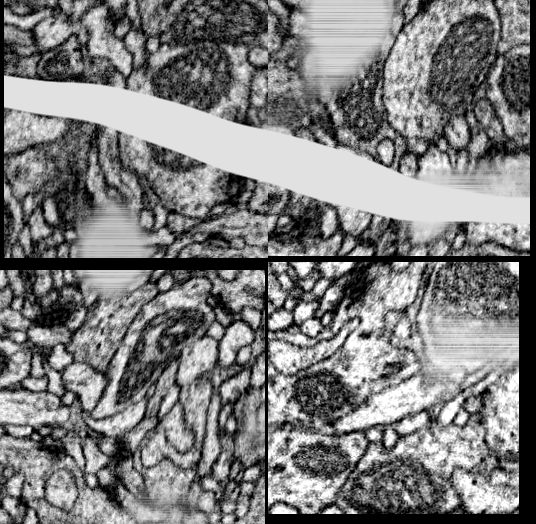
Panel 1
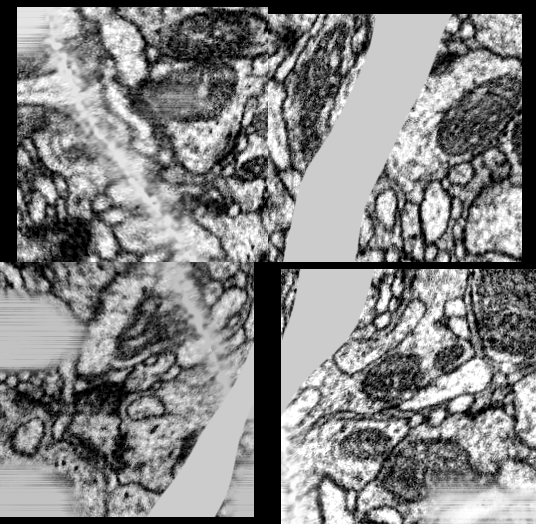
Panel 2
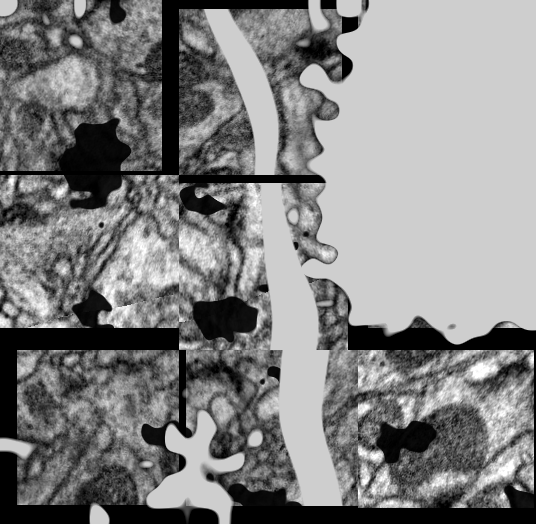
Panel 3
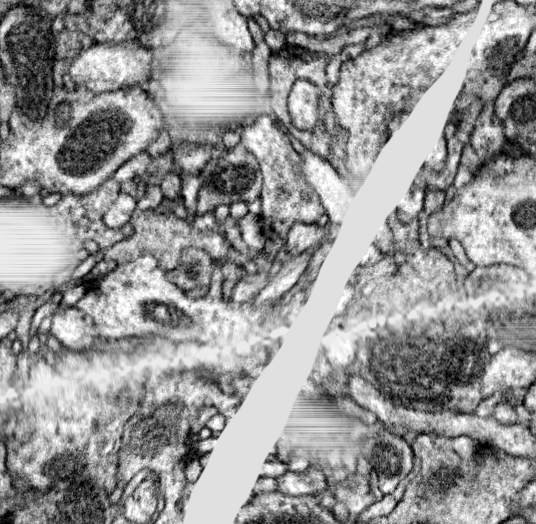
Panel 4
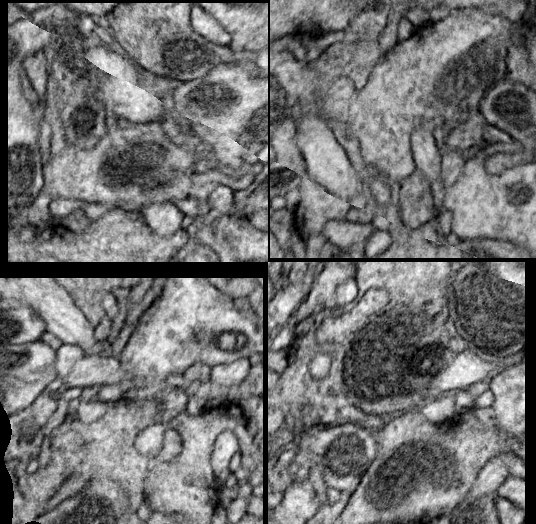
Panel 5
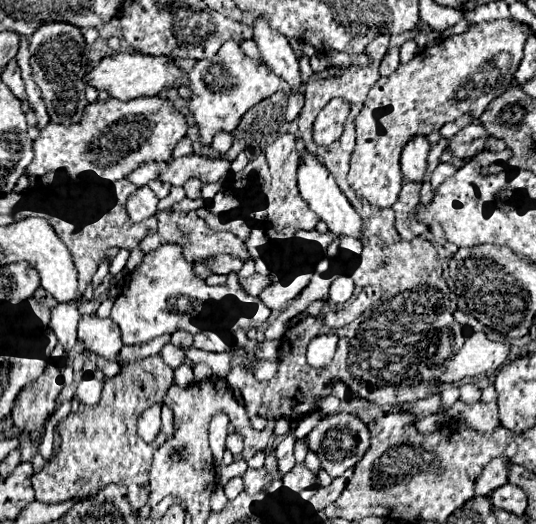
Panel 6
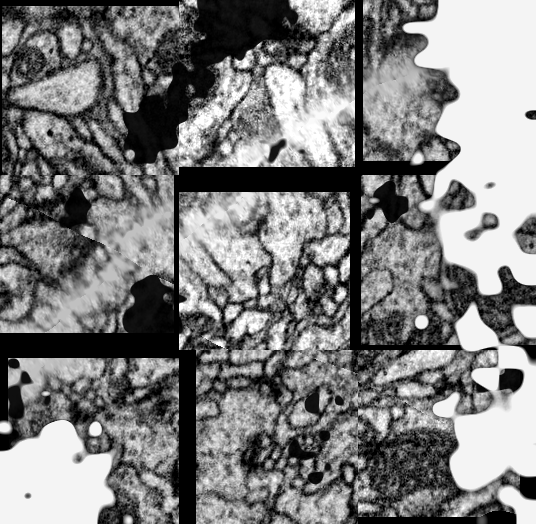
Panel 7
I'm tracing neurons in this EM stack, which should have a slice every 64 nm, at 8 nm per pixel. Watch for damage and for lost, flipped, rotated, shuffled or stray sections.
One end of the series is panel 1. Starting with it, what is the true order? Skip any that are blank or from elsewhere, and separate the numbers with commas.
1, 2, 7, 3, 5, 6, 4

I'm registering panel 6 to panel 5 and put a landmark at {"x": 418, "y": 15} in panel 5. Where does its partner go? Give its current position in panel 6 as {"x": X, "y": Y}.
{"x": 425, "y": 34}

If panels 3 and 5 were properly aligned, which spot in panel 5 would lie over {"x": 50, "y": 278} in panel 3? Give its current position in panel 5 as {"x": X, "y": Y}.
{"x": 92, "y": 310}

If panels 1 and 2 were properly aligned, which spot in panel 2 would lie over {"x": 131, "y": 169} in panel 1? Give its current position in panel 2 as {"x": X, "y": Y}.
{"x": 118, "y": 114}

